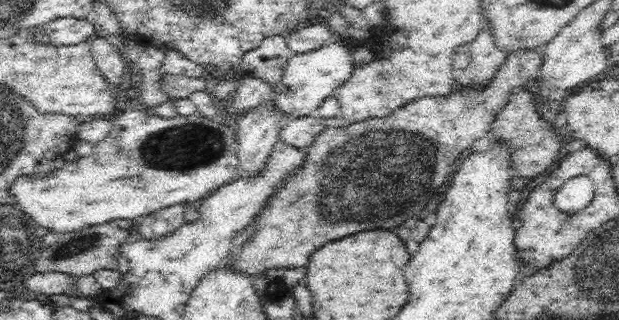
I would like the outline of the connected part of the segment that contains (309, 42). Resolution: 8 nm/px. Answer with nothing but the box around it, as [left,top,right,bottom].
[286,22,335,53]

